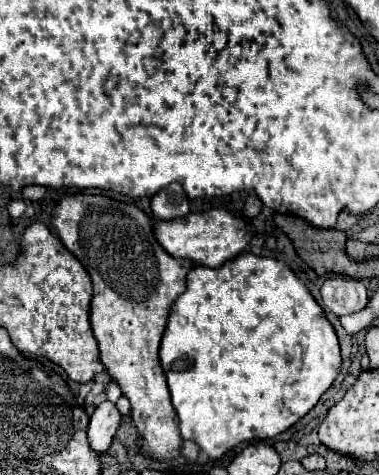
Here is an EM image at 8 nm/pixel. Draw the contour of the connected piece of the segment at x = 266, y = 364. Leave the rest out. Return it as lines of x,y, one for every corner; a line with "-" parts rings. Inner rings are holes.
251,253
239,255
239,257
223,263
221,267
215,267
215,269
213,267
203,267
203,265
195,265
191,269
191,273
187,275
185,293
181,293
175,299
175,303
171,305
167,329
165,329
163,339
161,339
159,357
161,357
163,371
167,375
171,401
173,401
173,407
175,407
175,413
177,413
177,419
179,419
181,437
183,439
193,439
201,447
201,451
205,451
211,459
219,459
221,455
225,455
227,451
235,449
241,443
247,443
247,441
253,441
253,439
271,439
271,437
277,437
283,431
287,431
291,425
301,421
317,405
321,395
333,385
335,377
341,373
341,353
339,353
337,333
335,333
333,325
329,323
329,319
325,317
319,303
309,293
309,289
287,267
287,263
277,261
277,259
267,259
267,257
255,257

